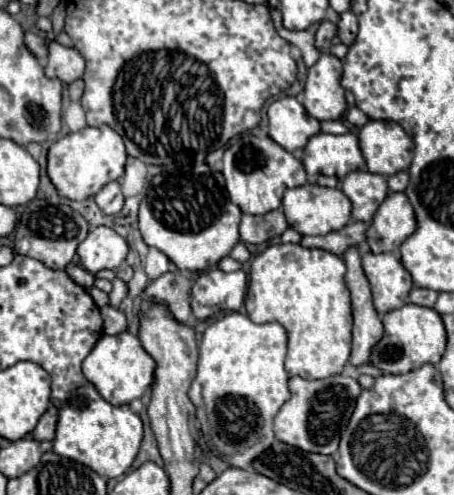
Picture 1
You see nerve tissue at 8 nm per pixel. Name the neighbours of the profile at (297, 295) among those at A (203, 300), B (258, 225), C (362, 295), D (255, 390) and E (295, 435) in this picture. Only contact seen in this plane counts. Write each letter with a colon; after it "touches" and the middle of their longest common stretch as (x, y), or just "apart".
A: touches (246, 291)
B: touches (269, 243)
C: touches (351, 308)
D: touches (283, 328)
E: touches (318, 378)

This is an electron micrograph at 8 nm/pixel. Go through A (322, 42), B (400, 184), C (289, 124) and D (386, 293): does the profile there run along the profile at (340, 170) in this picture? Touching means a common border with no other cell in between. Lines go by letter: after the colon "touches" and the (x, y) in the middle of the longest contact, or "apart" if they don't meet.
A: apart
B: apart
C: touches (308, 140)
D: apart

